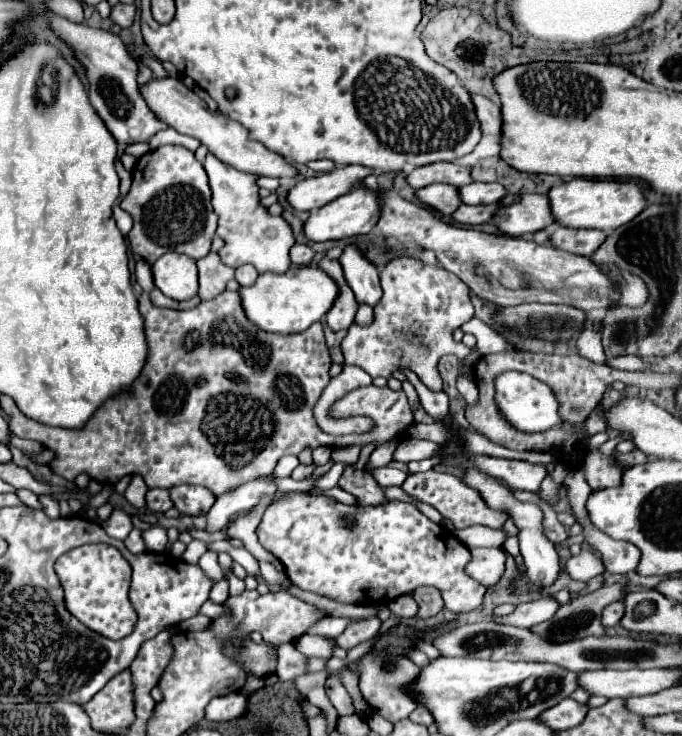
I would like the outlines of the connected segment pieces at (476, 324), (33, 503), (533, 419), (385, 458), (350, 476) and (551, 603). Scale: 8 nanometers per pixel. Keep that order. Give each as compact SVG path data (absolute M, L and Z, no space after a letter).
M470 319L468 323L464 323L460 327L464 333L472 333L476 337L476 347L480 351L480 355L488 355L488 353L502 353L502 351L516 351L514 345L510 345L510 341L496 333L492 327L488 327L484 321L480 319Z
M18 489L16 495L18 495L18 497L20 497L28 507L32 507L32 509L44 509L36 493L32 493L32 491L28 491L28 489Z
M506 371L506 373L496 375L494 389L496 389L494 401L496 401L498 411L510 423L510 427L514 427L516 431L542 433L542 431L548 431L562 423L560 411L558 411L560 401L556 397L554 389L550 385L544 385L536 377L530 377L528 373L520 373L520 371Z
M392 439L392 441L388 441L388 443L384 443L382 445L382 449L376 449L370 457L368 457L368 463L366 465L370 465L372 469L376 469L376 467L384 467L384 465L388 465L390 461L392 461L392 455L394 455L394 451L396 451L396 447L400 445L400 441L396 439Z
M346 465L344 473L340 475L338 487L356 495L358 503L362 505L380 505L386 501L374 475L366 469L356 469L356 465Z
M540 599L540 601L530 601L530 603L520 603L516 609L510 613L510 617L498 617L494 615L496 623L512 625L512 627L524 627L530 629L532 625L538 625L546 619L550 619L558 609L558 601L554 599Z

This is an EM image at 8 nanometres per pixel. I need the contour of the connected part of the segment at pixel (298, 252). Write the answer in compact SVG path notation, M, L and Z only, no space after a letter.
M294 245L290 249L290 259L294 265L310 265L314 259L314 251L308 245Z

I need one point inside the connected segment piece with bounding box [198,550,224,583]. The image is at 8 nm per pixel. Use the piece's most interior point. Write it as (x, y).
(208, 562)

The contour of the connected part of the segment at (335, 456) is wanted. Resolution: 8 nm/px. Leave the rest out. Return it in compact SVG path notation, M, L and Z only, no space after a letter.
M349 446L344 448L334 447L331 458L336 462L355 464L359 459L360 452L360 446Z

